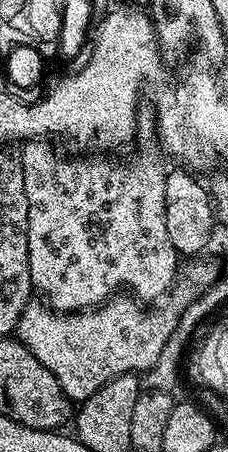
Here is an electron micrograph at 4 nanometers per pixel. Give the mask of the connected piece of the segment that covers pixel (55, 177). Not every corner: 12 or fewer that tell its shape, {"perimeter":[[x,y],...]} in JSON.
{"perimeter":[[157,119],[131,164],[22,144],[29,273],[56,313],[144,304],[181,256]]}

